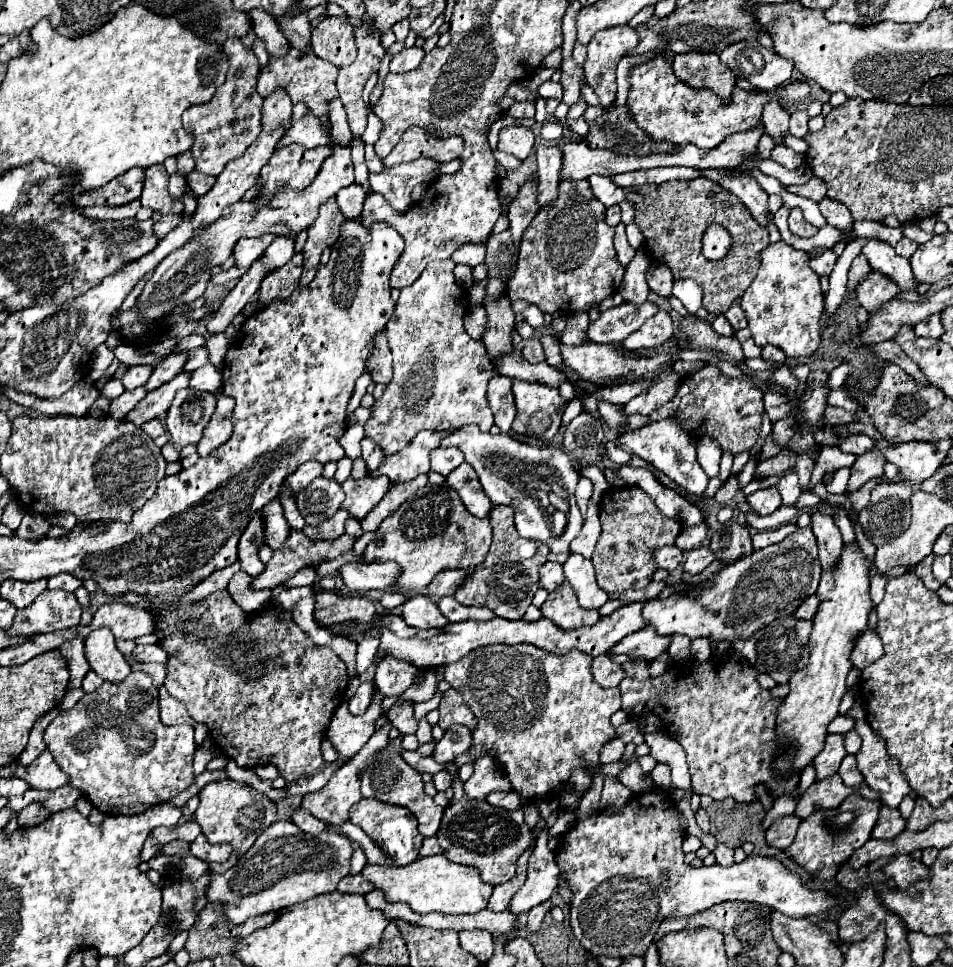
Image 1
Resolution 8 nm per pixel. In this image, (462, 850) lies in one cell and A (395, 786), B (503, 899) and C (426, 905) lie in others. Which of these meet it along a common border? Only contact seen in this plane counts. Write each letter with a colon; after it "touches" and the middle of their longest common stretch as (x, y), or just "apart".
A: touches (440, 822)
B: touches (516, 866)
C: touches (468, 865)

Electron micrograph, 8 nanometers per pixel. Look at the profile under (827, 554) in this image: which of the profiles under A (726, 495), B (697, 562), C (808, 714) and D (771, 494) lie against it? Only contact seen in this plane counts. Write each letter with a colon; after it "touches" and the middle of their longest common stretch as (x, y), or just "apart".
A: apart
B: apart
C: touches (836, 561)
D: apart

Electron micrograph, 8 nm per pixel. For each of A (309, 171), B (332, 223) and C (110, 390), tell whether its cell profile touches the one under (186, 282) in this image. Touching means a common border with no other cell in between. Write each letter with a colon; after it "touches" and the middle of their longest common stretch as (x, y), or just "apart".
A: touches (304, 187)
B: touches (319, 210)
C: apart

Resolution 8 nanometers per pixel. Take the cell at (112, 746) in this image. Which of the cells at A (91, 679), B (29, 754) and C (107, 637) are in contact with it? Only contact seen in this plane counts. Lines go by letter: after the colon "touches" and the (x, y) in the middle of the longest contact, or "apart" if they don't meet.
A: touches (96, 689)
B: touches (47, 727)
C: touches (119, 681)

